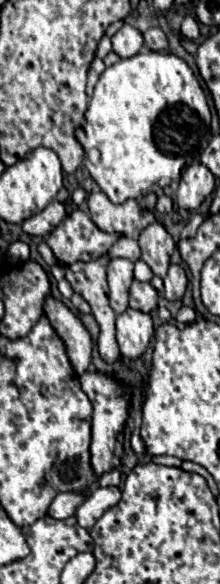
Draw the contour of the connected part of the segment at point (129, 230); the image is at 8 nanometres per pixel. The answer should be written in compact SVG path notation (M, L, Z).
M92 192L86 198L90 218L104 232L118 232L126 238L138 238L140 232L156 218L152 212L142 212L136 200L124 204L112 204L104 192Z

